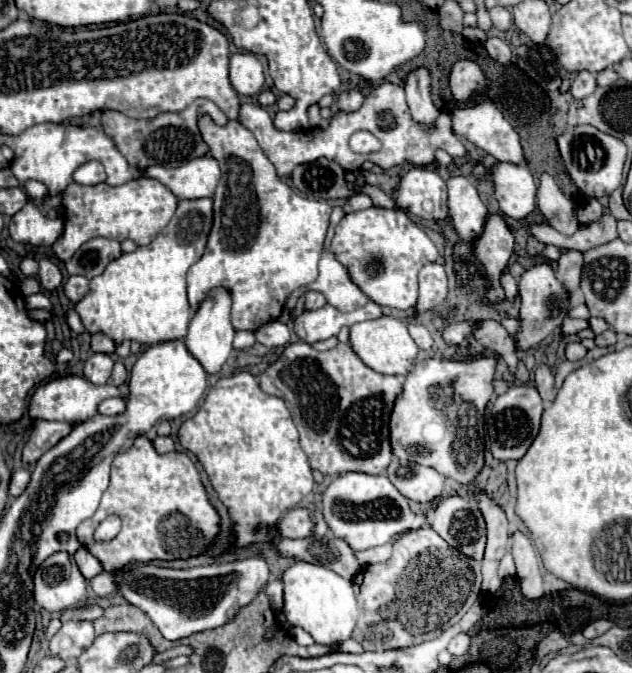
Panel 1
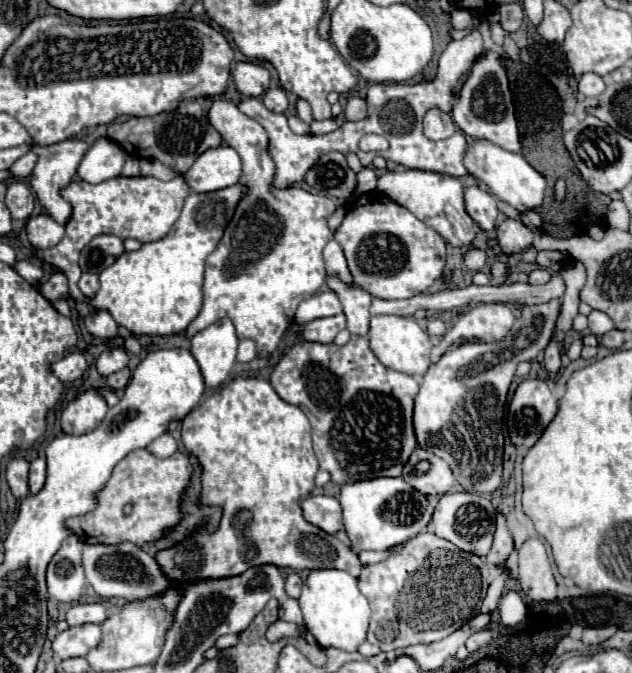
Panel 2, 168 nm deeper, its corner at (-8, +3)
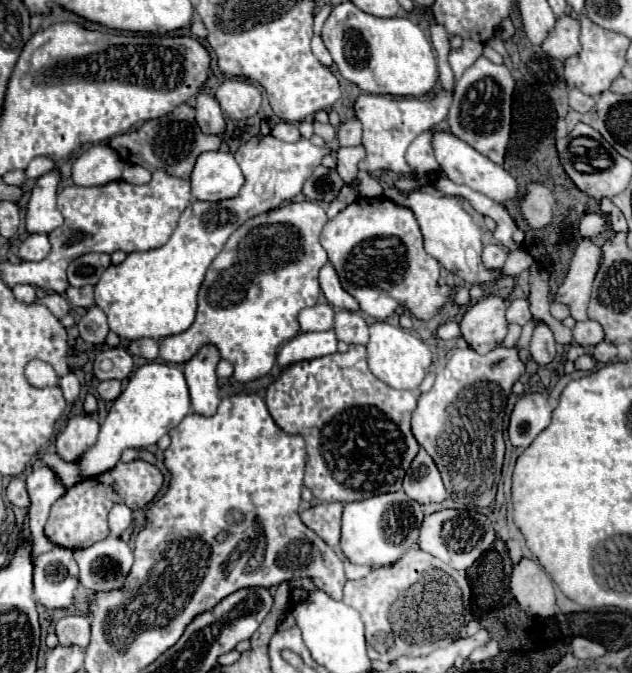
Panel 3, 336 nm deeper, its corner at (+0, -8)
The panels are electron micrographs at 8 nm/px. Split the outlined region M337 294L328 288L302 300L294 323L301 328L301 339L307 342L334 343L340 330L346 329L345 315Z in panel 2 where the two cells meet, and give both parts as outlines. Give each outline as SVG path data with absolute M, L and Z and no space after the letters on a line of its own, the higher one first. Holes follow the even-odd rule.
M328 288L320 290L314 296L302 300L297 308L294 323L300 328L318 318L338 316L343 312L337 294Z
M344 314L318 318L301 327L301 339L307 342L334 343L340 330L346 329Z

